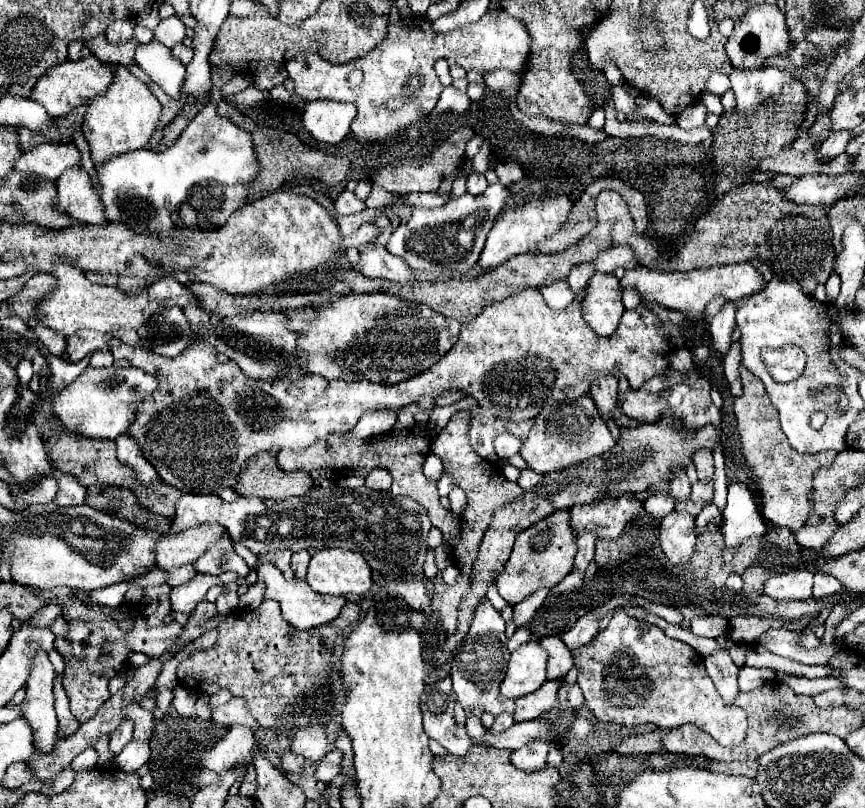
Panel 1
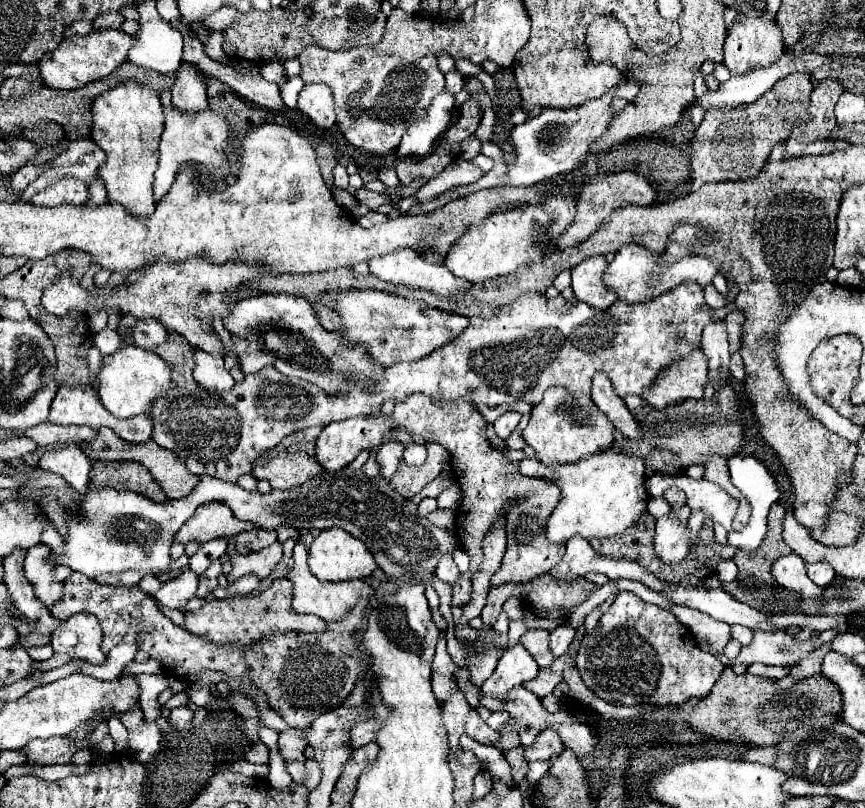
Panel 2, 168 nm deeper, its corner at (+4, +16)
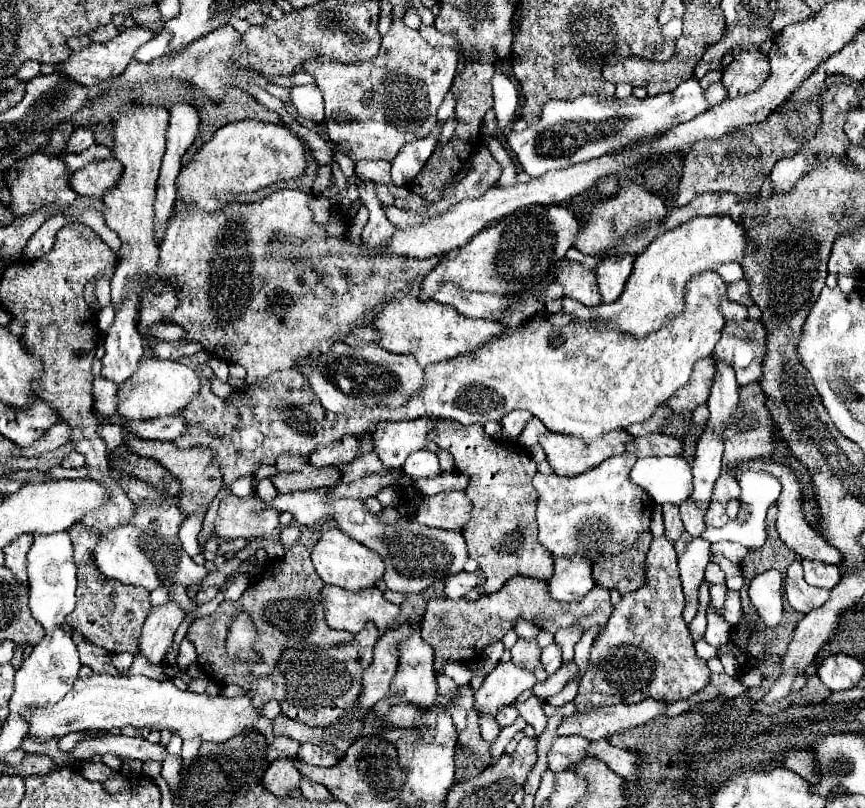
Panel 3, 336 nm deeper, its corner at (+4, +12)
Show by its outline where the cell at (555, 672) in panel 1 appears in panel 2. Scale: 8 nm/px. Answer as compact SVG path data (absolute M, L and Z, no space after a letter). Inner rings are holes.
M527 630L519 642L525 646L527 652L531 652L531 656L535 658L535 662L539 664L541 670L547 668L555 660L551 656L551 650L547 648L547 642L549 642L547 630Z

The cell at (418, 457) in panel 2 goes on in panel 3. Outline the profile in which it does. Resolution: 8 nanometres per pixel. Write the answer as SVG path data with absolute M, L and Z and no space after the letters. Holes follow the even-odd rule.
M417 450L407 458L407 462L403 466L403 472L407 476L411 476L413 480L425 478L425 476L437 476L439 474L439 460L437 460L435 452Z

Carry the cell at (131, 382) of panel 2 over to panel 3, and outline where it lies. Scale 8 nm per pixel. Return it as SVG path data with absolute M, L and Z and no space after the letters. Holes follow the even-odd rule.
M143 358L139 362L139 368L135 370L135 376L119 384L117 414L129 420L151 420L159 416L171 416L181 412L197 392L199 392L199 378L193 368L171 360Z

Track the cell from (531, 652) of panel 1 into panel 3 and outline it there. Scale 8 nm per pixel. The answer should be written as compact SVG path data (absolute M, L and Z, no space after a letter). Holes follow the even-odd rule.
M511 660L499 662L475 692L475 708L483 714L495 716L499 708L515 702L517 696L527 688L533 688L535 682L533 672L519 668Z

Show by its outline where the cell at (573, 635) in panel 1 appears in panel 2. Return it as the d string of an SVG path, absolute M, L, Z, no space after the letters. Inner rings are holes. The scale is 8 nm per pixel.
M561 624L551 632L551 640L549 640L549 648L553 652L553 656L563 656L567 654L567 648L571 644L575 636L575 628L571 628L569 624Z

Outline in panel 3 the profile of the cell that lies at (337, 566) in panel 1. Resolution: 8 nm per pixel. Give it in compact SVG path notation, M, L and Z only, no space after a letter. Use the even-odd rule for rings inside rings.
M329 528L321 534L319 542L315 544L315 548L311 552L311 560L313 560L317 574L321 576L321 580L325 584L333 584L333 586L339 586L339 588L345 588L351 592L373 586L379 578L383 578L383 572L385 572L385 564L379 558L379 554L371 552L357 540L349 538L339 528Z

